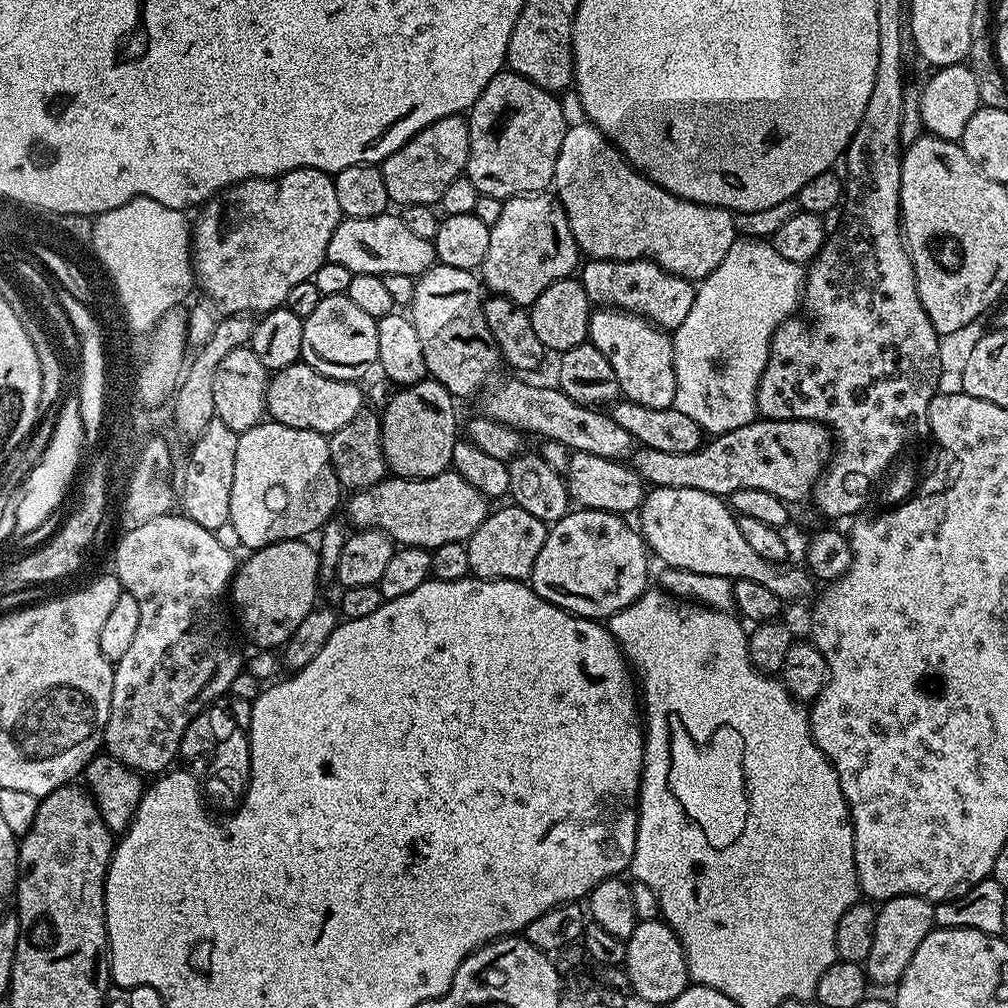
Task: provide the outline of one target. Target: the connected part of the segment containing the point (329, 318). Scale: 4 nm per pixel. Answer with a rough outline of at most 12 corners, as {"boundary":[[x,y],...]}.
{"boundary":[[321,296],[303,317],[300,360],[335,380],[380,363],[378,326]]}

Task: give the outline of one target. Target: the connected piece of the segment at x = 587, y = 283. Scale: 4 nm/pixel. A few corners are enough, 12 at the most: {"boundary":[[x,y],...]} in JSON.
{"boundary":[[589,259],[593,305],[682,326],[696,284],[652,260]]}

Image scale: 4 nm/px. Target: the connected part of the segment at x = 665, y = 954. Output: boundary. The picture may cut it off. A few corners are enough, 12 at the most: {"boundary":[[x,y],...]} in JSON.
{"boundary":[[663,919],[637,923],[622,967],[638,999],[663,1006],[690,983]]}

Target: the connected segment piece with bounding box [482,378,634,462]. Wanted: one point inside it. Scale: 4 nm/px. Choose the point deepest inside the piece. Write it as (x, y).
(549, 413)

